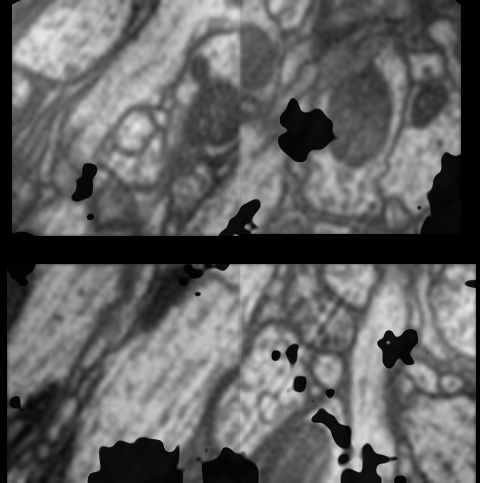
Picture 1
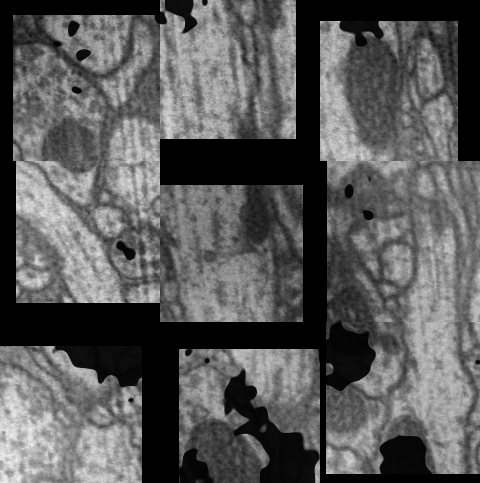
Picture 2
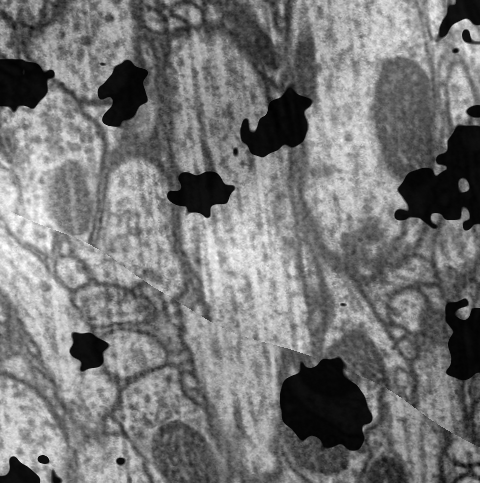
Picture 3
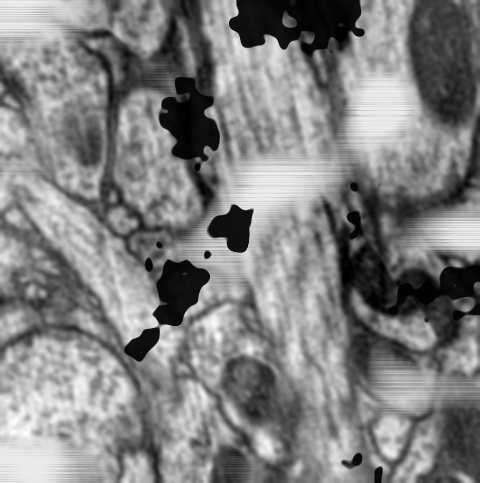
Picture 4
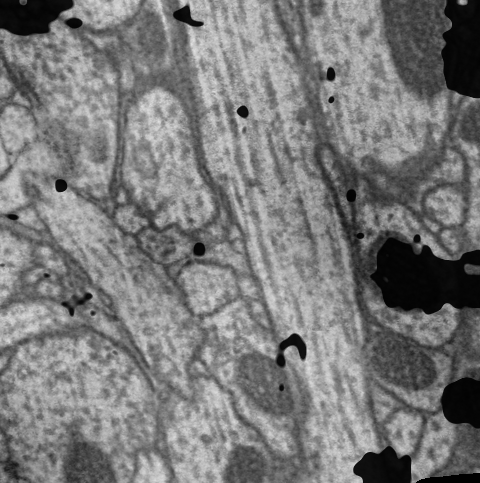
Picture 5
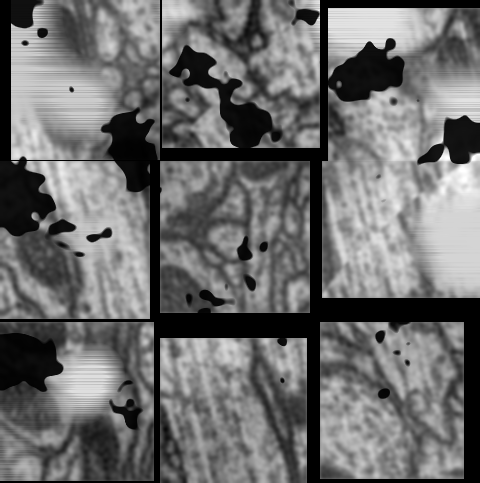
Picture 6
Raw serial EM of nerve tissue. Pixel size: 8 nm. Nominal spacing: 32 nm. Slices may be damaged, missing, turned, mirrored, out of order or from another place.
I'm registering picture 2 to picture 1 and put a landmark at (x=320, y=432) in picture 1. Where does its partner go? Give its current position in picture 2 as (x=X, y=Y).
(x=74, y=169)

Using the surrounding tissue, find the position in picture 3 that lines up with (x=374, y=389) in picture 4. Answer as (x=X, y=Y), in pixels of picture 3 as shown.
(x=303, y=468)

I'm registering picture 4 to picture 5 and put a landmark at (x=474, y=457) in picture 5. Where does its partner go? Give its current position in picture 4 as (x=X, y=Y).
(x=460, y=463)

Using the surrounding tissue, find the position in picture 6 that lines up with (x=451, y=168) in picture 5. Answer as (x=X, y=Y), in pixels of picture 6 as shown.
(x=232, y=201)

